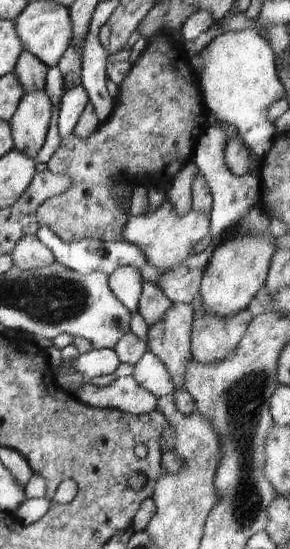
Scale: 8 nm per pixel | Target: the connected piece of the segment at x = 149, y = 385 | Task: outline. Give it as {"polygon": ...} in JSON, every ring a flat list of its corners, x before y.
{"polygon":[[148,351,146,355,135,363,134,373,131,375,136,383,148,390,154,397,172,396,174,383,166,366,154,353]]}

